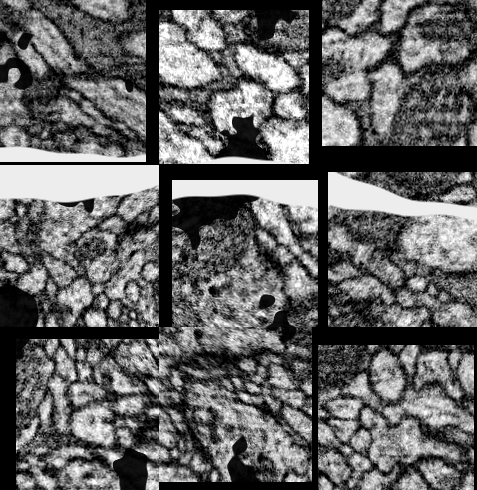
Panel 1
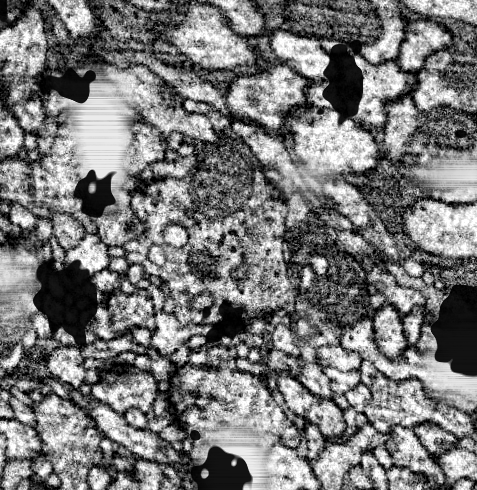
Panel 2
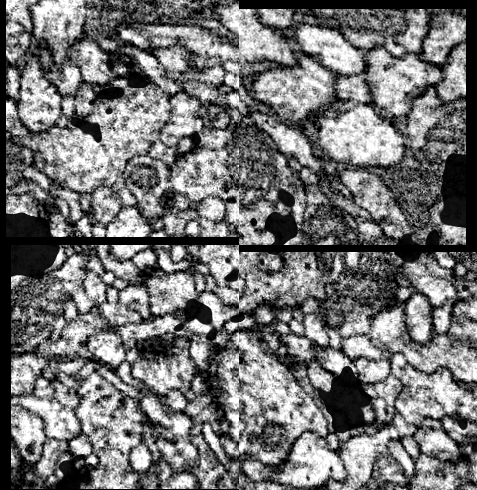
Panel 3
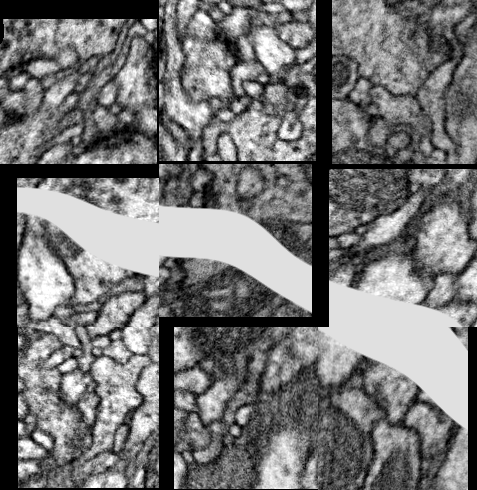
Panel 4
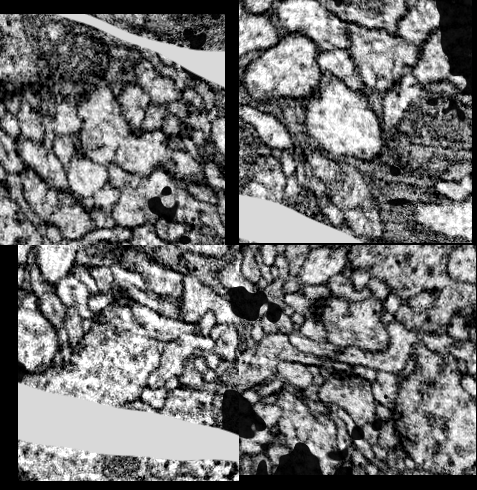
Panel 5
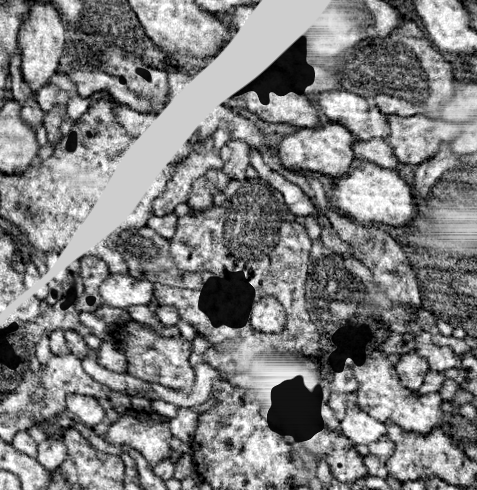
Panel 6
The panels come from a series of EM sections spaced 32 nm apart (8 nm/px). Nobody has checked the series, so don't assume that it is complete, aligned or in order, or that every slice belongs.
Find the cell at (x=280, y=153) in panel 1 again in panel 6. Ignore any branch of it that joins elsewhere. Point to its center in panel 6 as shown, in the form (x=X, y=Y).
(x=371, y=194)

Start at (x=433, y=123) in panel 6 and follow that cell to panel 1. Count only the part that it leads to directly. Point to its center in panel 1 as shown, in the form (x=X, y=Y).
(x=344, y=62)

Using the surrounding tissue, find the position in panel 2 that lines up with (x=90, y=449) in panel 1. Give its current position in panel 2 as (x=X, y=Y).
(x=62, y=384)

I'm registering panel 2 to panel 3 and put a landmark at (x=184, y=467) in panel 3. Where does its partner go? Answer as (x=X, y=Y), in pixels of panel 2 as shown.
(x=144, y=487)

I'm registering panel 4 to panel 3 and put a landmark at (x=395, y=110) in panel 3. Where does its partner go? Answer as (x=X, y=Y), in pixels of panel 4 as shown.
(x=367, y=374)

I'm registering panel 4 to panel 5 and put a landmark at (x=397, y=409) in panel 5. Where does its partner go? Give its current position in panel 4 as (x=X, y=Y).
(x=132, y=134)

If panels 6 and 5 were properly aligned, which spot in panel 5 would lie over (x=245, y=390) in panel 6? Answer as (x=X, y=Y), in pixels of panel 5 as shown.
(x=444, y=357)

